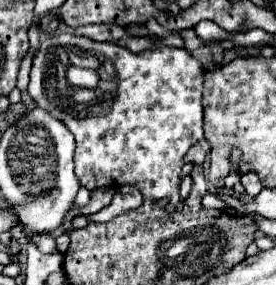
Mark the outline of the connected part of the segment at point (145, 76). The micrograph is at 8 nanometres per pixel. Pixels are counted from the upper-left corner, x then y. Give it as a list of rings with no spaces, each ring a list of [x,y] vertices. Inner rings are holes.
[[[55,33],[39,45],[33,57],[29,95],[39,107],[47,109],[55,119],[63,121],[75,135],[75,175],[81,187],[95,191],[99,187],[119,187],[127,183],[135,185],[143,197],[169,197],[171,205],[175,205],[179,203],[179,173],[185,165],[183,157],[199,139],[203,139],[203,75],[205,71],[201,63],[185,49],[163,47],[159,51],[143,51],[135,55],[115,43],[97,43],[73,33]],[[69,65],[91,67],[101,73],[101,89],[105,95],[97,95],[93,103],[77,103],[59,95],[57,91],[61,89],[59,85],[65,85],[63,75]]]

